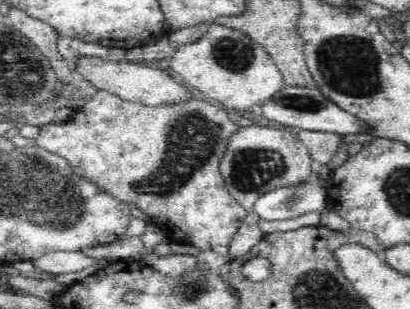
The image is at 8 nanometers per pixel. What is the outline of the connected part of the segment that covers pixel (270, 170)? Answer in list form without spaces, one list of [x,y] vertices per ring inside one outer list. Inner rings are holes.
[[[241,126],[239,132],[233,136],[225,158],[221,160],[221,175],[225,179],[228,192],[232,194],[243,208],[247,209],[247,218],[241,225],[233,240],[228,244],[230,260],[239,258],[249,252],[261,239],[264,233],[257,227],[260,217],[254,213],[254,204],[263,196],[269,195],[277,188],[287,186],[301,186],[312,180],[313,159],[310,150],[290,131],[267,128],[267,126]]]

